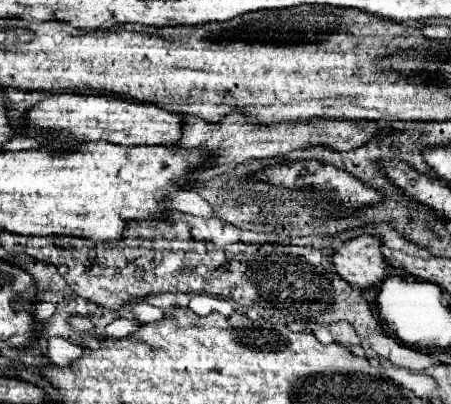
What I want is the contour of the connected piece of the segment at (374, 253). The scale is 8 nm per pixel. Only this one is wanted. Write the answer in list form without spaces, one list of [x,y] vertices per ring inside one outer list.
[[[355,236],[347,240],[335,254],[333,266],[337,274],[359,288],[369,288],[385,280],[387,262],[381,254],[381,240],[377,236]]]

